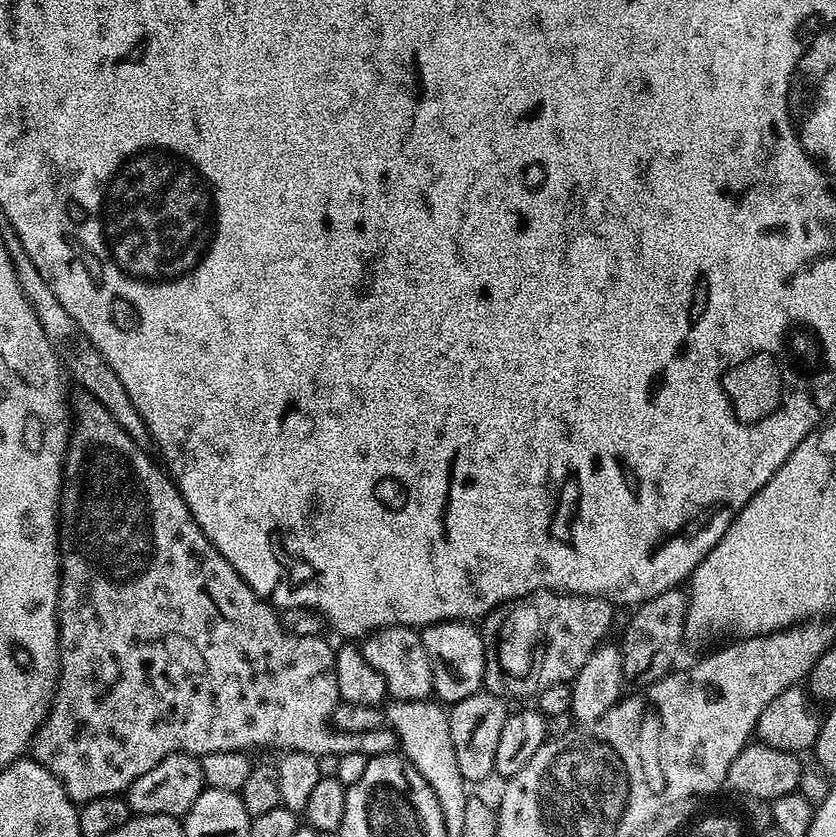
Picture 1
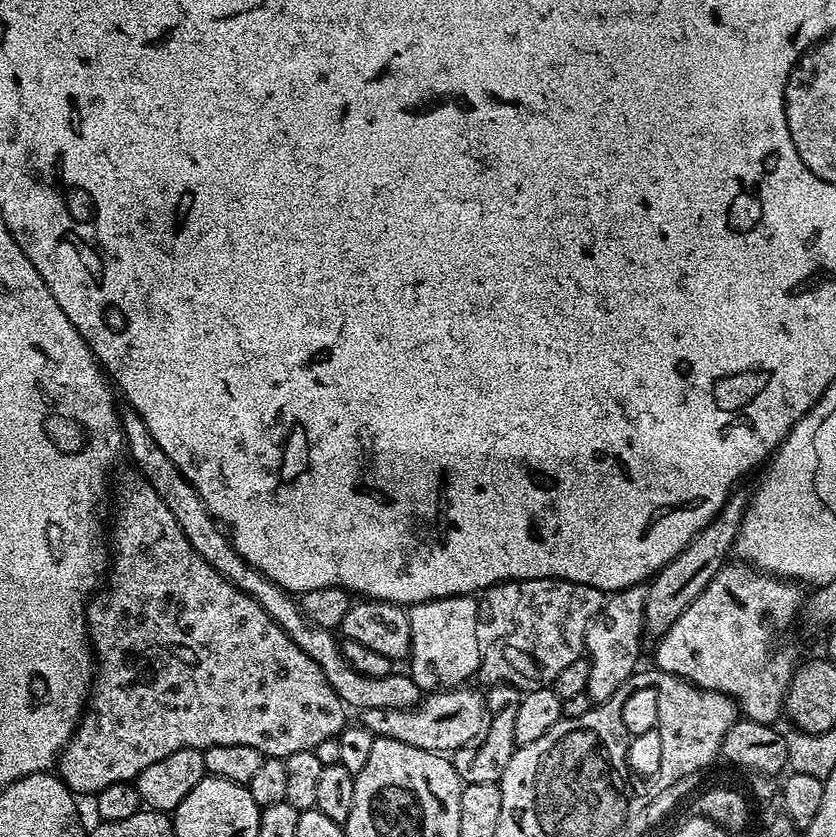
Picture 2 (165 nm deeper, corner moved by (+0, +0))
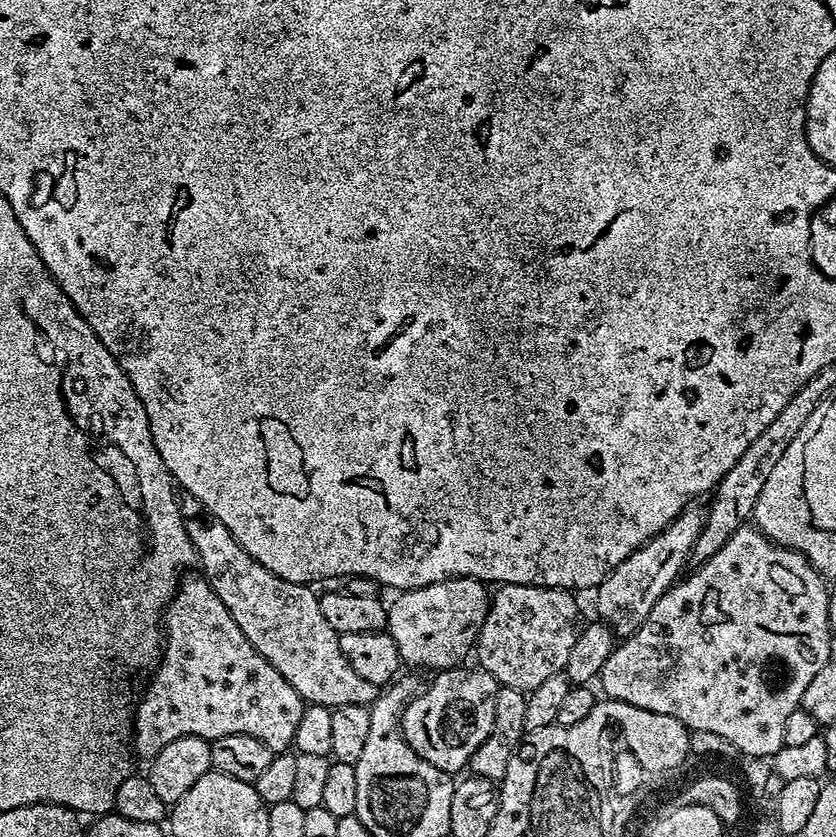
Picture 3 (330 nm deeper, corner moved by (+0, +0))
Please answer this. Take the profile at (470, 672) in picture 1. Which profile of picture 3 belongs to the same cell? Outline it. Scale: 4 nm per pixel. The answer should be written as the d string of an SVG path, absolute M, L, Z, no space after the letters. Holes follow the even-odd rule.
M457 576L451 580L440 580L436 584L427 584L421 588L409 588L401 591L393 604L387 605L389 636L392 636L400 650L400 659L405 665L417 664L420 668L443 670L455 668L464 655L471 653L476 646L482 626L486 622L490 605L490 592L484 589L485 581L470 576Z

